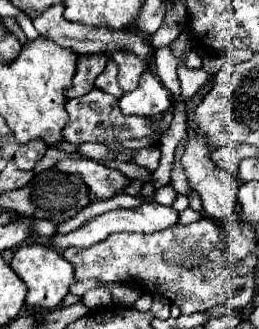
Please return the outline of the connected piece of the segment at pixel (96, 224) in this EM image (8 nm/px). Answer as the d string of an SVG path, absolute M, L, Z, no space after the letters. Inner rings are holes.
M145 202L139 208L131 208L131 210L119 208L119 210L113 210L113 212L105 212L101 216L95 216L95 218L87 220L81 228L77 228L69 234L51 236L51 244L59 250L65 250L65 248L71 248L71 246L89 248L89 246L105 240L113 232L157 232L157 230L163 230L163 228L169 228L171 224L177 224L177 210L175 208L163 206L163 204L157 204L157 202Z

